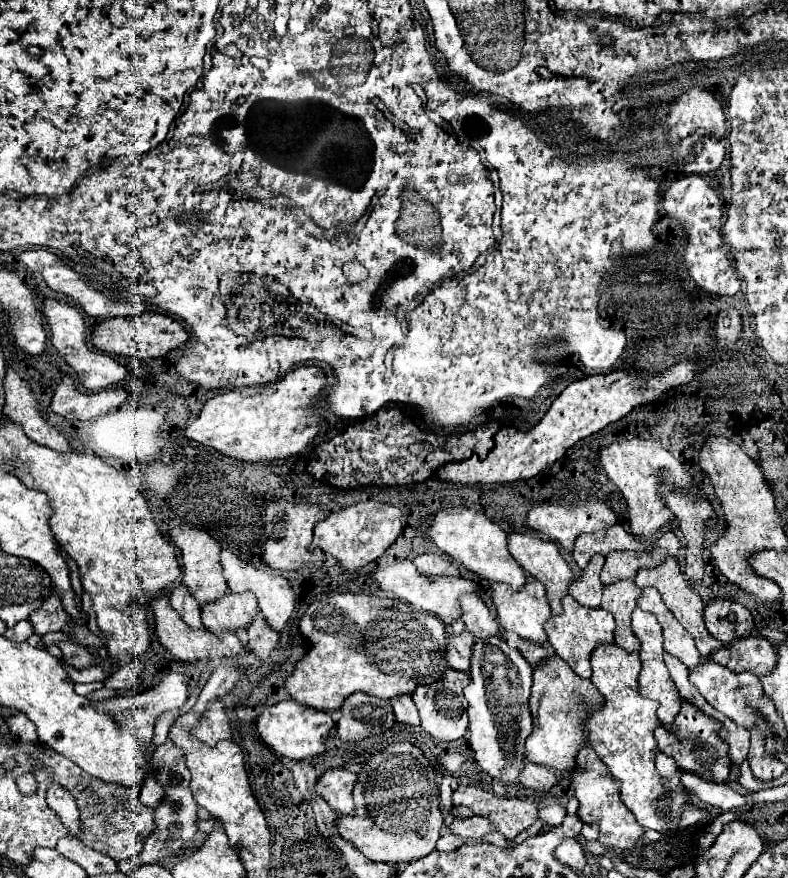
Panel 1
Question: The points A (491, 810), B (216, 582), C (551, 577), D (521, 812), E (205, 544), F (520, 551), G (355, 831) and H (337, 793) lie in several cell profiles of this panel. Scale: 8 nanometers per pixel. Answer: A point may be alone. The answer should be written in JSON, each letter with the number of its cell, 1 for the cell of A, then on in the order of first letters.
{"A":1,"B":2,"C":3,"D":1,"E":2,"F":3,"G":4,"H":5}

